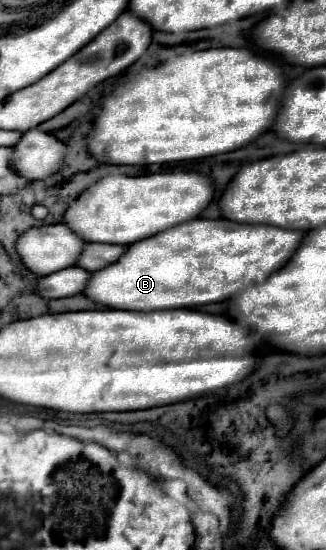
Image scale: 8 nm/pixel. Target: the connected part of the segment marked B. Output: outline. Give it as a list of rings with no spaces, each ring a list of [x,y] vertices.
[[[227,219],[187,221],[187,225],[175,225],[175,229],[159,233],[159,237],[147,237],[147,241],[135,241],[135,245],[129,245],[127,253],[123,253],[115,265],[107,265],[107,269],[91,273],[91,285],[87,285],[83,295],[103,307],[125,311],[195,309],[207,303],[219,303],[235,295],[239,289],[267,279],[273,271],[283,267],[299,247],[301,237],[301,231],[271,225],[245,225]]]

